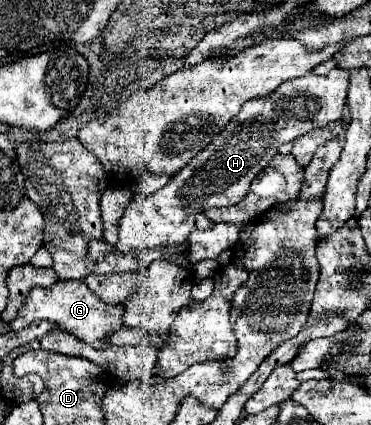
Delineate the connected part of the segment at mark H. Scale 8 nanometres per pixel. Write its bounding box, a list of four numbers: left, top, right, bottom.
[90,68,348,260]

